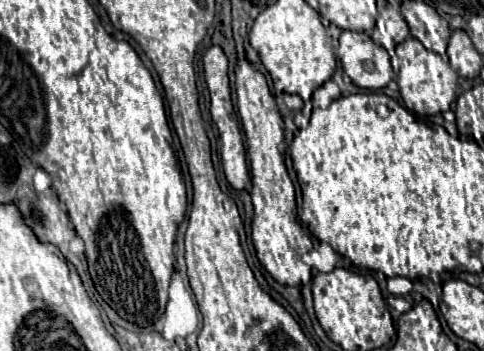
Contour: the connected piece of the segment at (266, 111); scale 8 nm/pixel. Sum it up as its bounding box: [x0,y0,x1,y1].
[234,55,312,287]

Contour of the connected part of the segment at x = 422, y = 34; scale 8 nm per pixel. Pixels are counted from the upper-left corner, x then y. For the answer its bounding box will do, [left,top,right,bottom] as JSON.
[402,1,450,59]

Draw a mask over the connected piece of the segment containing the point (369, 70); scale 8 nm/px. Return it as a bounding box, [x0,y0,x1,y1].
[338,31,394,89]

